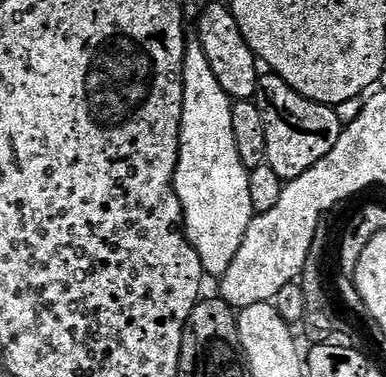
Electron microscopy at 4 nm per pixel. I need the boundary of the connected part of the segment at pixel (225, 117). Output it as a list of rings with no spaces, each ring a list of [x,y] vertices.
[[[192,41],[185,46],[183,76],[184,112],[180,122],[180,156],[176,161],[172,185],[180,202],[182,227],[189,243],[198,253],[205,272],[209,276],[219,277],[230,267],[230,261],[234,261],[246,237],[246,229],[250,229],[254,218],[248,180],[250,171],[242,165],[242,157],[238,157],[238,145],[234,141],[233,100],[228,98],[222,85],[218,85],[218,77],[214,77],[214,69],[210,69],[210,61],[206,61],[206,53],[200,48],[199,42]]]

